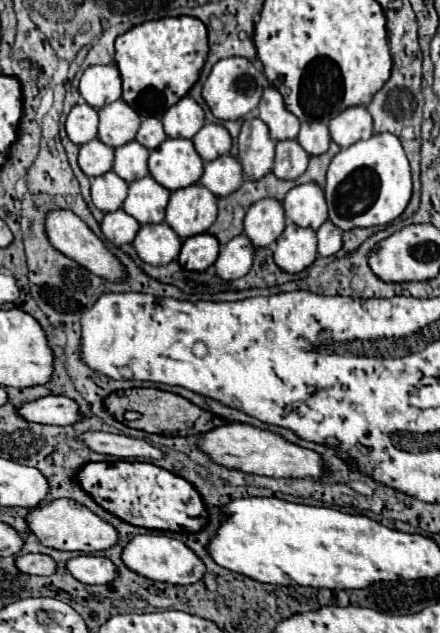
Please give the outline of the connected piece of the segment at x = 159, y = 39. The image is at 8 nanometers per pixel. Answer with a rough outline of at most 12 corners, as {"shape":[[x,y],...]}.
{"shape":[[166,17],[116,39],[122,99],[162,117],[196,83],[206,27]]}

